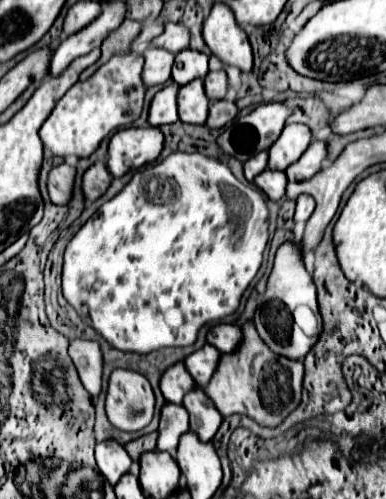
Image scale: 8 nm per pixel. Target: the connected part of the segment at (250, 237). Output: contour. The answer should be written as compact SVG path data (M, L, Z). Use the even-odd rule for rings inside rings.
M173 152L163 162L143 168L141 172L133 174L129 184L111 200L107 200L99 208L99 218L87 220L81 230L73 236L65 250L65 264L62 267L62 292L65 300L79 312L79 316L99 332L111 348L121 352L137 352L137 354L151 354L159 348L175 348L175 346L193 346L197 342L199 330L209 322L219 322L225 316L237 312L243 292L249 288L253 278L257 276L263 264L263 252L269 244L269 208L263 194L251 186L241 184L233 172L219 160L203 156L203 154L187 154L187 152ZM225 194L231 194L231 208L225 200ZM87 306L87 314L81 310Z

